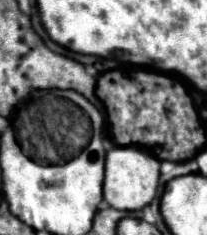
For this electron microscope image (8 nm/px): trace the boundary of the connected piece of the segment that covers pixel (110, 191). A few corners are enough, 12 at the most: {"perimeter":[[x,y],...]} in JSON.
{"perimeter":[[137,147],[105,159],[103,199],[139,211],[157,193],[159,159]]}

